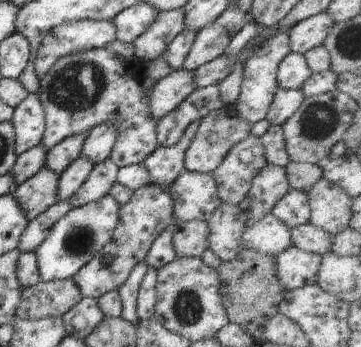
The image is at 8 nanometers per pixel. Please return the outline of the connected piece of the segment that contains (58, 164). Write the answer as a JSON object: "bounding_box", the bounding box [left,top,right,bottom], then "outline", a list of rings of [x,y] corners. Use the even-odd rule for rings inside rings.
{"bounding_box":[44,131,89,174],"outline":[[[89,131],[82,132],[82,134],[76,134],[62,140],[46,152],[46,160],[44,160],[44,168],[56,172],[56,174],[62,174],[63,170],[66,170],[72,162],[80,157],[82,152],[82,146],[84,146],[84,140],[86,140]]]}

